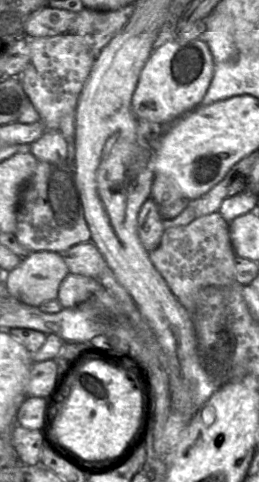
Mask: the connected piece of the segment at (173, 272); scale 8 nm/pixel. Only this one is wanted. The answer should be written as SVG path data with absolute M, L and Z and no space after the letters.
M217 212L196 217L186 226L166 228L158 247L149 252L152 264L191 318L200 289L210 285L236 283L234 280L235 257L228 222Z

